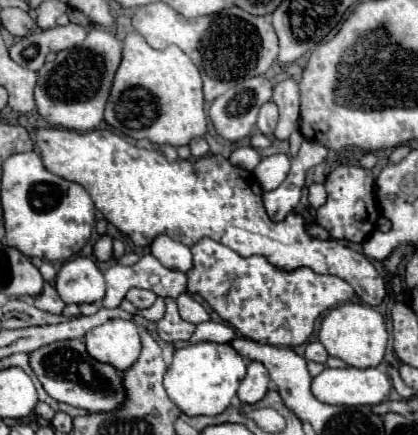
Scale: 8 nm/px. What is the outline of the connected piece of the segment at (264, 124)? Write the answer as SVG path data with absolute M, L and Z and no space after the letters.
M269 101L269 103L265 103L265 105L261 107L261 111L259 111L259 117L257 117L257 129L259 129L263 135L271 137L273 131L275 131L277 119L279 119L277 105L275 105L273 101Z

